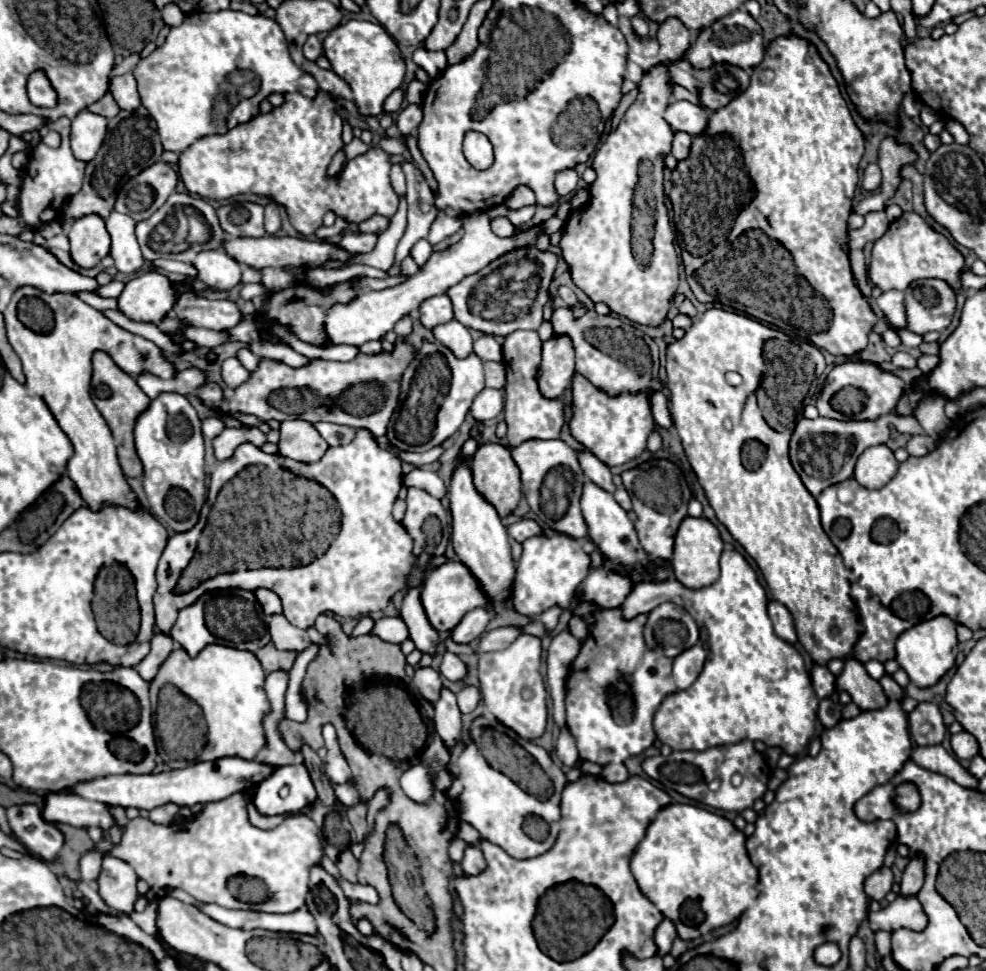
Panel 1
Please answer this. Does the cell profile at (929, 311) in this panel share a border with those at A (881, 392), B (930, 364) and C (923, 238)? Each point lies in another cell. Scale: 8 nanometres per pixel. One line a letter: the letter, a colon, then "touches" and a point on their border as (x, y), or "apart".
A: apart
B: apart
C: touches (931, 277)

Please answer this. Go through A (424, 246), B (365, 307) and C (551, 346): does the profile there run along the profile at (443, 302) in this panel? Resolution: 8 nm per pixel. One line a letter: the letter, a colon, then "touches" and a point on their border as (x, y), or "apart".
A: apart
B: touches (429, 298)
C: apart

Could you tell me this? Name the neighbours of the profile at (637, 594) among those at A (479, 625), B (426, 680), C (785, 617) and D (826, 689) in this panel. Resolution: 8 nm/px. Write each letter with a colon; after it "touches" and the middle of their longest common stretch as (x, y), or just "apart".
A: apart
B: apart
C: touches (773, 628)
D: touches (812, 686)

